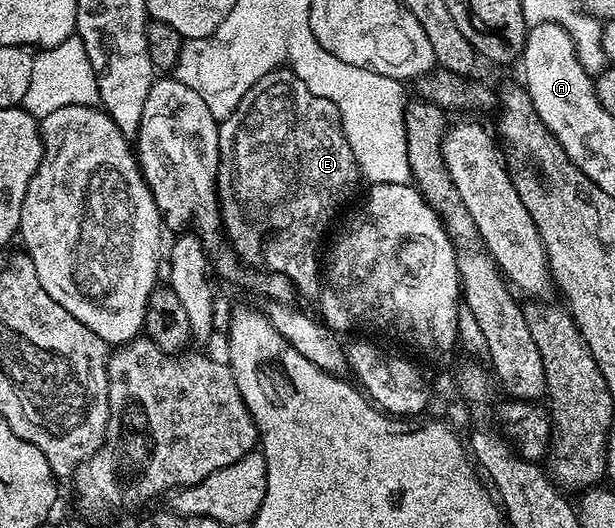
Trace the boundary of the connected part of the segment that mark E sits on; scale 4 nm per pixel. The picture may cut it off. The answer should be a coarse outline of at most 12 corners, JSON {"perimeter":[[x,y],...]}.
{"perimeter":[[270,71],[221,120],[222,229],[320,291],[360,184],[338,106]]}

